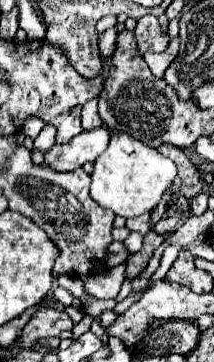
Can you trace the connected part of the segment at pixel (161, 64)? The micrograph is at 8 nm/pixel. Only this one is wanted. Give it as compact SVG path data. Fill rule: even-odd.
M174 38L170 41L169 47L161 55L153 55L151 51L146 52L143 55L144 60L150 67L153 75L159 79L164 78L166 69L169 67L170 63L176 58L179 53L180 38Z

